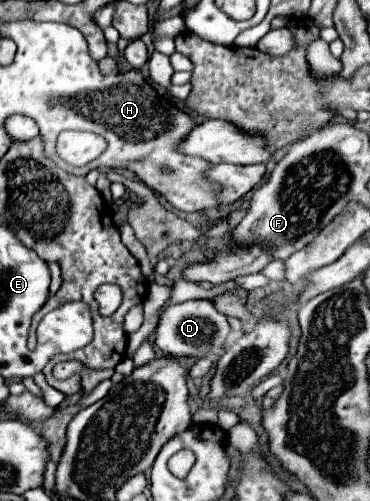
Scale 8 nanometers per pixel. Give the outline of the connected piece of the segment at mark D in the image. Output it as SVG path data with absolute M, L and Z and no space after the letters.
M190 300L170 304L162 312L154 334L154 346L172 358L202 358L208 356L212 350L222 350L226 346L228 334L230 334L228 318L214 308L212 300Z

